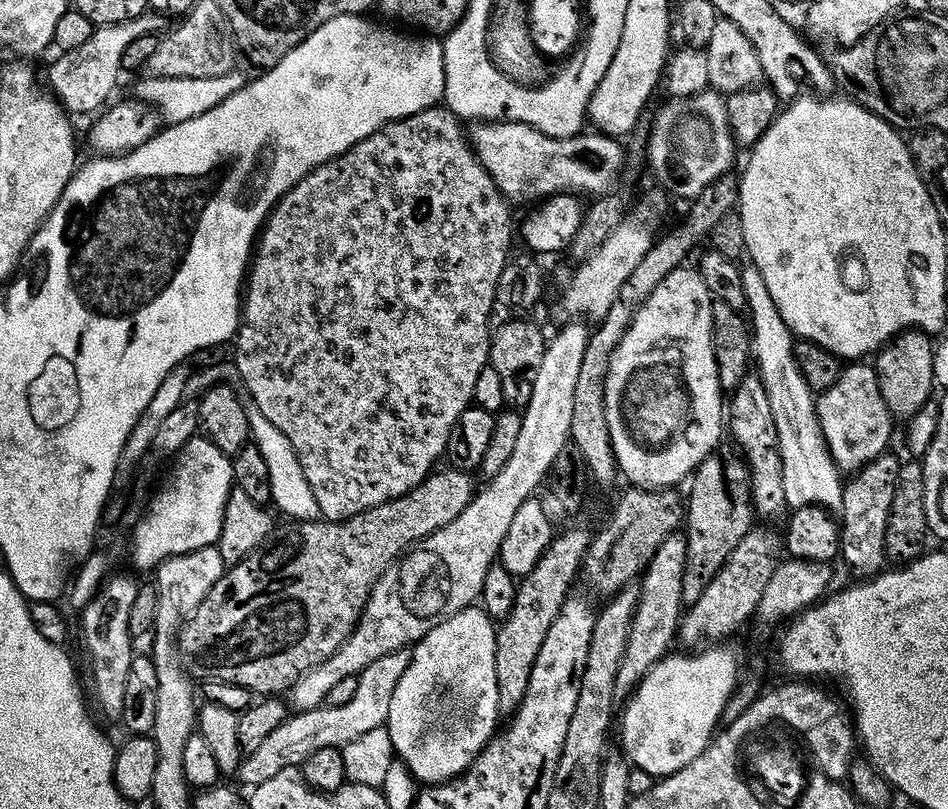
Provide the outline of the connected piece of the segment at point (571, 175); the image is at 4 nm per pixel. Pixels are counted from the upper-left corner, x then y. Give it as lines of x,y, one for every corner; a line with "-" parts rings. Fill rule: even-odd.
509,120
476,122
471,127
470,143
476,157
513,205
561,194
592,192
593,197
602,196
617,187
616,179
626,168
621,141
603,132
581,130
575,136
547,136
528,124

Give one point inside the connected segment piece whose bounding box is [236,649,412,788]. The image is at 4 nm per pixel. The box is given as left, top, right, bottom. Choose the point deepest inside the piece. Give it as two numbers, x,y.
301,734

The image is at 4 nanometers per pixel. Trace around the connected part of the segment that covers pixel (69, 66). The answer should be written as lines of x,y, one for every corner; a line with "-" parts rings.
149,10
143,16
135,16
133,20
93,27
90,39
86,43
77,46
74,50
60,52
57,55
57,60
48,68
49,85
47,84
47,87
69,113
92,111
95,113
97,110
103,109
109,103
108,95
111,94
116,79
122,75
120,66
122,50
126,50
126,46
130,46
130,42
134,42
134,38
159,33
161,31
159,28
163,26
164,20
163,15

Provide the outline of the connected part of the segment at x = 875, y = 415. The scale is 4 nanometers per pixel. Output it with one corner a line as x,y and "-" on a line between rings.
848,362
843,365
838,382
830,390
816,396
816,417
828,444
828,452
841,473
851,474
889,447
894,417
878,390
876,369
868,362

